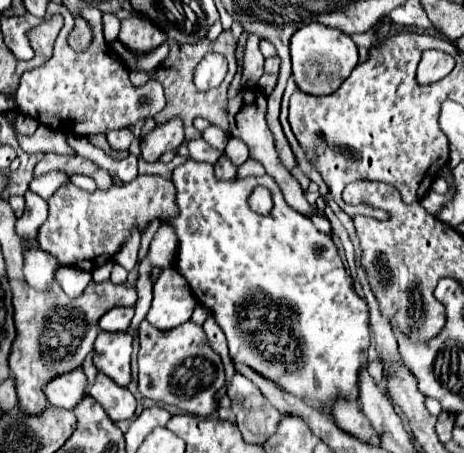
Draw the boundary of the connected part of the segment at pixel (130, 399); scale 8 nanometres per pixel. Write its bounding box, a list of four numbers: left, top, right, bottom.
[89,372,137,422]

